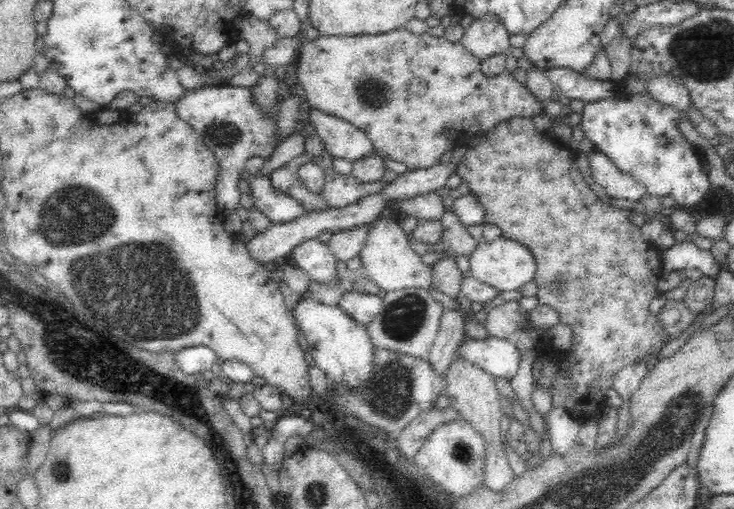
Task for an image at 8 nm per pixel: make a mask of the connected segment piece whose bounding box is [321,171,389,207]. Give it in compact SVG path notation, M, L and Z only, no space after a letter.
M336 171L326 174L326 184L322 188L322 198L328 207L343 207L358 202L366 195L379 191L389 182L384 180L376 182L358 182L352 173L342 175Z

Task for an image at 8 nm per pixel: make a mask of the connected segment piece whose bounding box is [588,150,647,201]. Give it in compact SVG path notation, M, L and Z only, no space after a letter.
M594 150L588 154L590 176L598 186L602 186L611 198L639 201L647 193L630 174L622 172L613 162L600 151Z

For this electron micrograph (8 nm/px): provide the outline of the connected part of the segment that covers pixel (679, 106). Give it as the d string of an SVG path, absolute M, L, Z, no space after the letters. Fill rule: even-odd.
M656 76L647 82L649 94L660 104L684 112L690 108L689 90L678 79L672 76Z

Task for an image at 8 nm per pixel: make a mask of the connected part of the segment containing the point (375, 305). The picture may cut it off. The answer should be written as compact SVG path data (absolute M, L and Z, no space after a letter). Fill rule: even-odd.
M352 290L341 296L337 306L342 308L355 322L368 326L381 312L382 304L380 296Z

